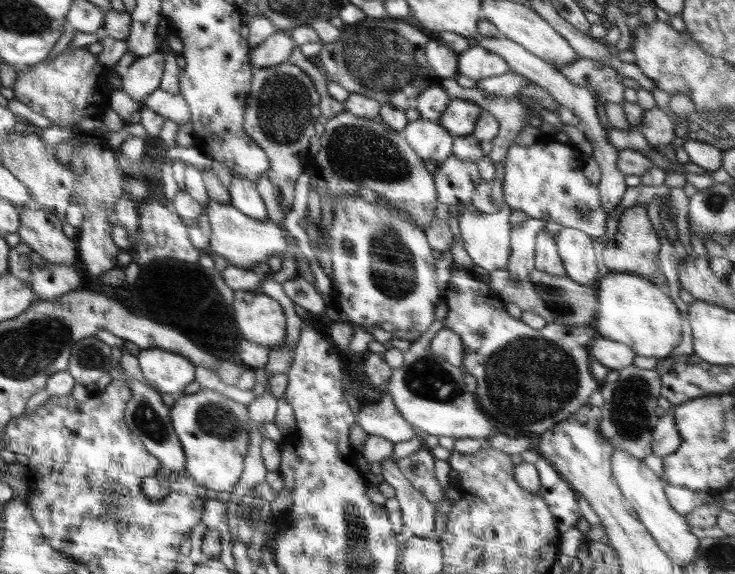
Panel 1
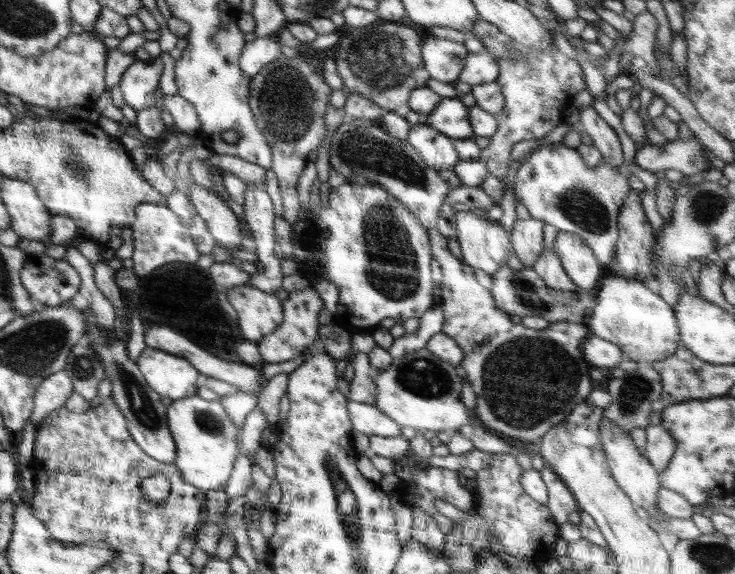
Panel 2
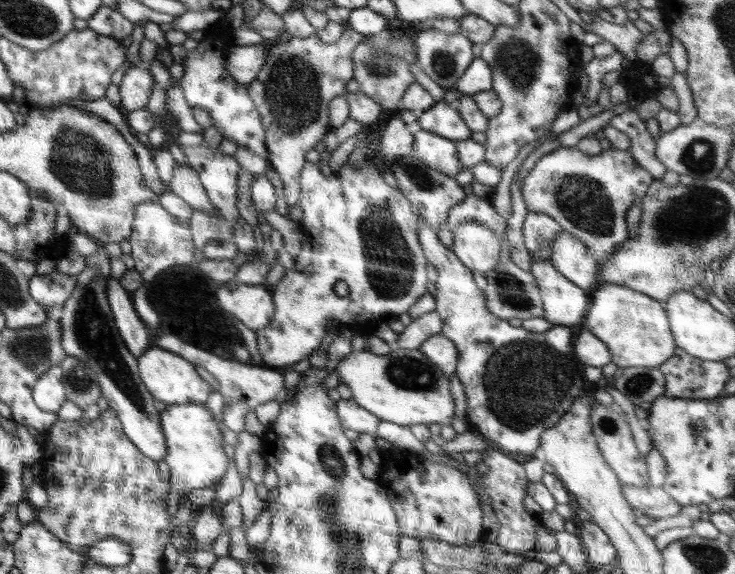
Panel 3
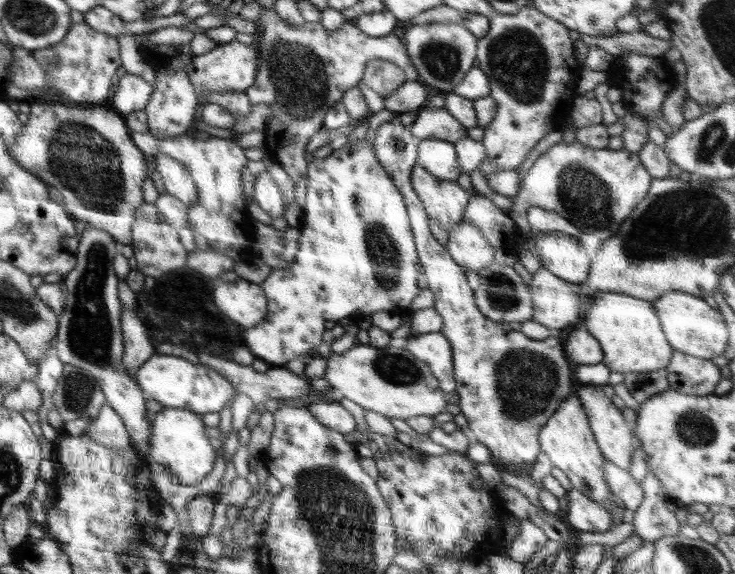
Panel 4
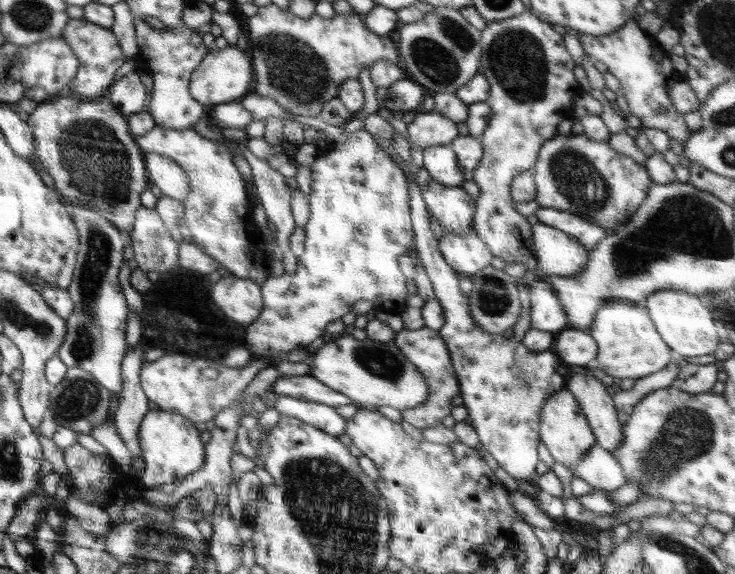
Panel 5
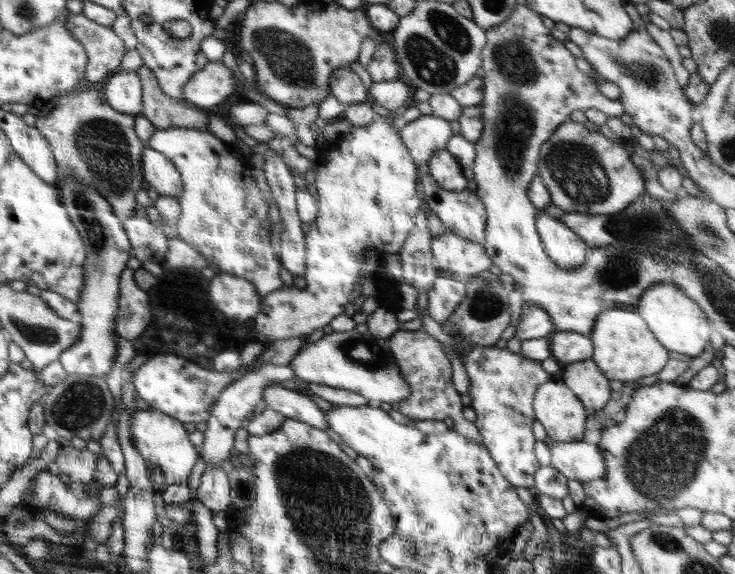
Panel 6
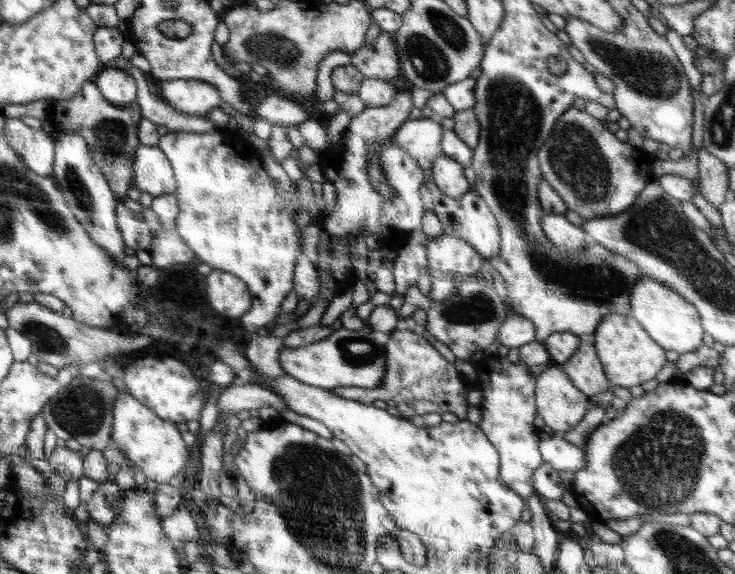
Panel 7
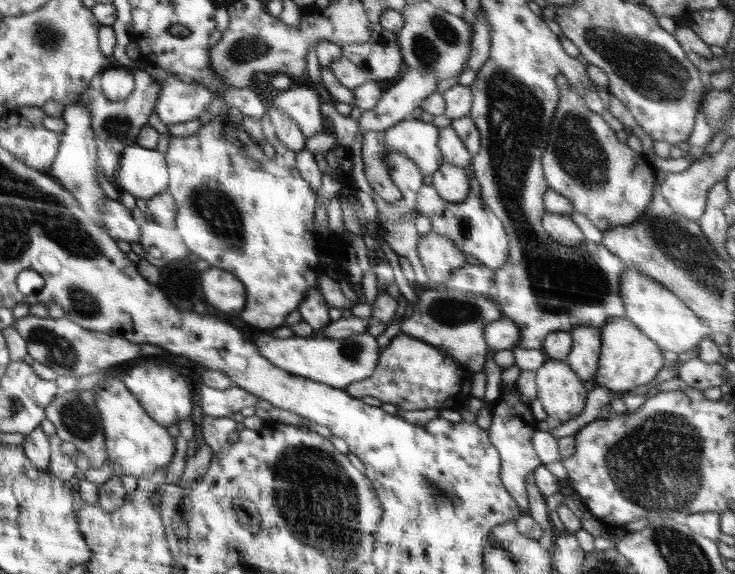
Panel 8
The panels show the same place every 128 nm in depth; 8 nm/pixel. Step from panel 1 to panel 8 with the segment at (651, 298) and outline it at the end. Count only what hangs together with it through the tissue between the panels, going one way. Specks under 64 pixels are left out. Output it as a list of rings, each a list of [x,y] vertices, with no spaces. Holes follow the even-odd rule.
[[[613,317],[601,330],[601,358],[595,374],[595,383],[608,390],[620,393],[636,386],[652,382],[660,370],[666,366],[664,351],[648,338],[631,320],[624,317]]]

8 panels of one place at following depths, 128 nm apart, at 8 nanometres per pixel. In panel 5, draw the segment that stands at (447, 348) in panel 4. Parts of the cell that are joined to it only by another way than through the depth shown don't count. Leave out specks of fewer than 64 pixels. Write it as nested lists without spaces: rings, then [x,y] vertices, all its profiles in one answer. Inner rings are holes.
[[[425,326],[417,330],[402,329],[393,338],[396,346],[410,360],[416,370],[424,377],[428,385],[429,397],[416,409],[400,410],[403,420],[412,424],[416,428],[432,428],[442,423],[442,419],[450,416],[452,412],[452,397],[459,394],[459,380],[456,378],[455,371],[450,359],[446,343],[439,335],[439,330],[432,330]]]

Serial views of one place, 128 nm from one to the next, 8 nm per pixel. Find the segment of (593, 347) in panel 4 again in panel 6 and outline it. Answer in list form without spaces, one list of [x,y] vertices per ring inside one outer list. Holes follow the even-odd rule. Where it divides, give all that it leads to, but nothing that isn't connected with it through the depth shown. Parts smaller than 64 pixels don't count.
[[[556,331],[550,336],[551,356],[560,362],[571,363],[592,359],[591,338],[574,331]]]

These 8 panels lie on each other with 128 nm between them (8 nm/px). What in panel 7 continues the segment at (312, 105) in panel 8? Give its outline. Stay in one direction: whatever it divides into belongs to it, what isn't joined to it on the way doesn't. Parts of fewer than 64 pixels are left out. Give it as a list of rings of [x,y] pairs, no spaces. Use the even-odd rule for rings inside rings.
[[[275,93],[256,106],[252,117],[266,119],[272,126],[280,123],[298,125],[311,120],[310,114],[302,104],[296,102],[296,98],[282,97]]]

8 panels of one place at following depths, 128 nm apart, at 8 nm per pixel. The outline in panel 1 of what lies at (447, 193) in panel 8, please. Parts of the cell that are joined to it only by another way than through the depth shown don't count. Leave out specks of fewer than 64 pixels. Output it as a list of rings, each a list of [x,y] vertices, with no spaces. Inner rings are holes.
[[[425,119],[409,122],[402,136],[421,160],[442,163],[452,156],[454,137],[439,122]]]

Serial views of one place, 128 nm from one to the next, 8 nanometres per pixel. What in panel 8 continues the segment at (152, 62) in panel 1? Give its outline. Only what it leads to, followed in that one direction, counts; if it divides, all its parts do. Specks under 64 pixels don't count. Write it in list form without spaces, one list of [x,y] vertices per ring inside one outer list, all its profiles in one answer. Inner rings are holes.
[[[122,66],[105,70],[96,85],[108,100],[114,101],[125,100],[135,91],[134,78],[130,74],[130,69]]]

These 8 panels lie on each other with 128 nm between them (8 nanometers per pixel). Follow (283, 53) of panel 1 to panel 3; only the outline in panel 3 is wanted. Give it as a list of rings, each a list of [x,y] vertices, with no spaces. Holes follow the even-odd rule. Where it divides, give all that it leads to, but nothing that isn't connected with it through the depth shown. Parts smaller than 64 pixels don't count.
[[[251,44],[248,46],[233,45],[225,56],[228,76],[234,78],[238,84],[248,86],[256,80],[259,70],[267,57],[267,44]]]

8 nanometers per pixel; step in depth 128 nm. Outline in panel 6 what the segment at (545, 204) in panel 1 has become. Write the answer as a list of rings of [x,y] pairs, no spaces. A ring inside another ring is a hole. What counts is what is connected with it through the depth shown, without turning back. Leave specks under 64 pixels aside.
[[[571,118],[562,123],[552,137],[540,147],[537,175],[550,193],[551,204],[576,214],[613,215],[625,207],[632,206],[633,202],[645,193],[644,177],[628,152],[601,132],[592,132],[585,124],[573,122]]]

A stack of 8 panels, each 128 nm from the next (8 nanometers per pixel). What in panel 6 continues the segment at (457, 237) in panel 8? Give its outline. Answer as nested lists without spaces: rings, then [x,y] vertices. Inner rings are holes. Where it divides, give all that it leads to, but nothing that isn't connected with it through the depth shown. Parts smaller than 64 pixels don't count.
[[[421,175],[420,184],[424,200],[447,231],[465,239],[483,244],[488,226],[488,213],[484,203],[474,191],[445,191],[433,176]]]

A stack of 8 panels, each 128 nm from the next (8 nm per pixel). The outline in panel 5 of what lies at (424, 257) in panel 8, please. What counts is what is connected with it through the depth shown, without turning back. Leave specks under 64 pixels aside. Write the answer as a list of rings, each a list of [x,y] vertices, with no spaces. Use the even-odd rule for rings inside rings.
[[[471,230],[468,234],[446,233],[439,239],[444,260],[460,276],[471,276],[490,265],[493,254],[486,243]]]

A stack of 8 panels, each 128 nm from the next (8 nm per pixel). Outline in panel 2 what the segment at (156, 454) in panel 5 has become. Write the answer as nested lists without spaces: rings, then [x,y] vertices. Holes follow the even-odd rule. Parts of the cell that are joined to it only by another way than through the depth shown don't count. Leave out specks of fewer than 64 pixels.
[[[199,395],[175,400],[167,406],[167,423],[176,445],[173,464],[182,478],[201,491],[225,488],[233,465],[242,455],[239,450],[239,429],[225,413],[219,399],[205,400]]]

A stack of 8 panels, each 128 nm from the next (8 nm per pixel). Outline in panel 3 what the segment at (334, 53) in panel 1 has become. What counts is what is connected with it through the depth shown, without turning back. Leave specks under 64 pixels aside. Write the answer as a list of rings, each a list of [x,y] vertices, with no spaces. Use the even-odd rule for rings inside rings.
[[[396,26],[378,34],[369,34],[367,40],[370,42],[356,46],[351,56],[359,93],[367,95],[383,110],[397,113],[404,93],[410,85],[415,84],[411,71],[411,64],[417,62],[414,40],[405,30],[402,32]]]

